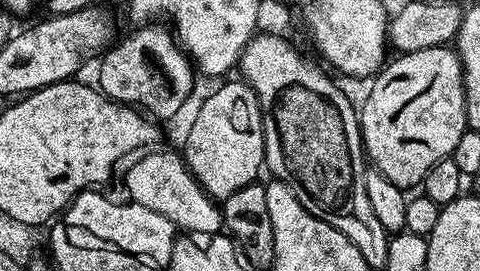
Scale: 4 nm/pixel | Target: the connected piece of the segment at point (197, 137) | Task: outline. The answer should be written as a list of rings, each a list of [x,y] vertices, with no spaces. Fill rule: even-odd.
[[[240,79],[230,83],[223,82],[203,101],[193,121],[192,130],[182,148],[182,156],[186,167],[209,197],[216,201],[224,200],[259,178],[258,173],[263,170],[265,164],[262,109],[258,95],[248,83]]]

